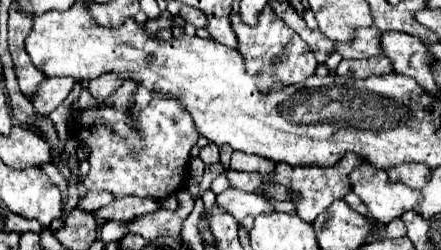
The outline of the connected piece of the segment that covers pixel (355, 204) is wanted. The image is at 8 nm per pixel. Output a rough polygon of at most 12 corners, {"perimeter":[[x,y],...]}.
{"perimeter":[[350,190],[344,202],[358,214],[368,216],[364,202]]}

